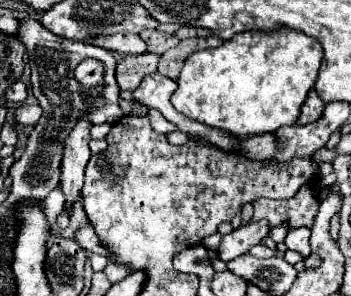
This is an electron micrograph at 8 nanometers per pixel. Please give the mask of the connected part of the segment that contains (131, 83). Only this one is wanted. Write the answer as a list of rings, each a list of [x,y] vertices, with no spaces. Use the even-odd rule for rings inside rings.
[[[145,53],[124,58],[116,65],[116,81],[120,89],[134,91],[142,79],[150,73],[156,73],[159,55]]]

